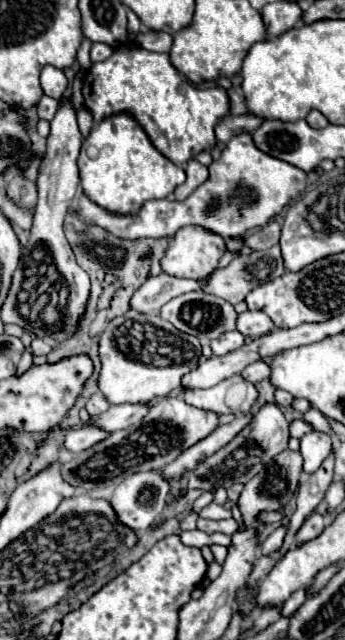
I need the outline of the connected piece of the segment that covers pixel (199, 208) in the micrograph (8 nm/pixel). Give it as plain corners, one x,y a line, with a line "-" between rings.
241,132
233,136
219,160
209,166
209,178
201,184
191,196
185,200
169,202
165,200
151,200
147,202
139,214
117,216
99,206
95,206
89,198
81,196
75,212
85,220
85,224
97,224
105,228
113,236
121,236
123,240
137,240
137,238
167,238
171,240
175,232
183,226
201,226
221,238
239,238
247,230
265,226
273,216
277,216
291,200
295,200
309,184
323,176
321,168
311,172
301,172
289,162
277,160
265,152
261,152
249,132

